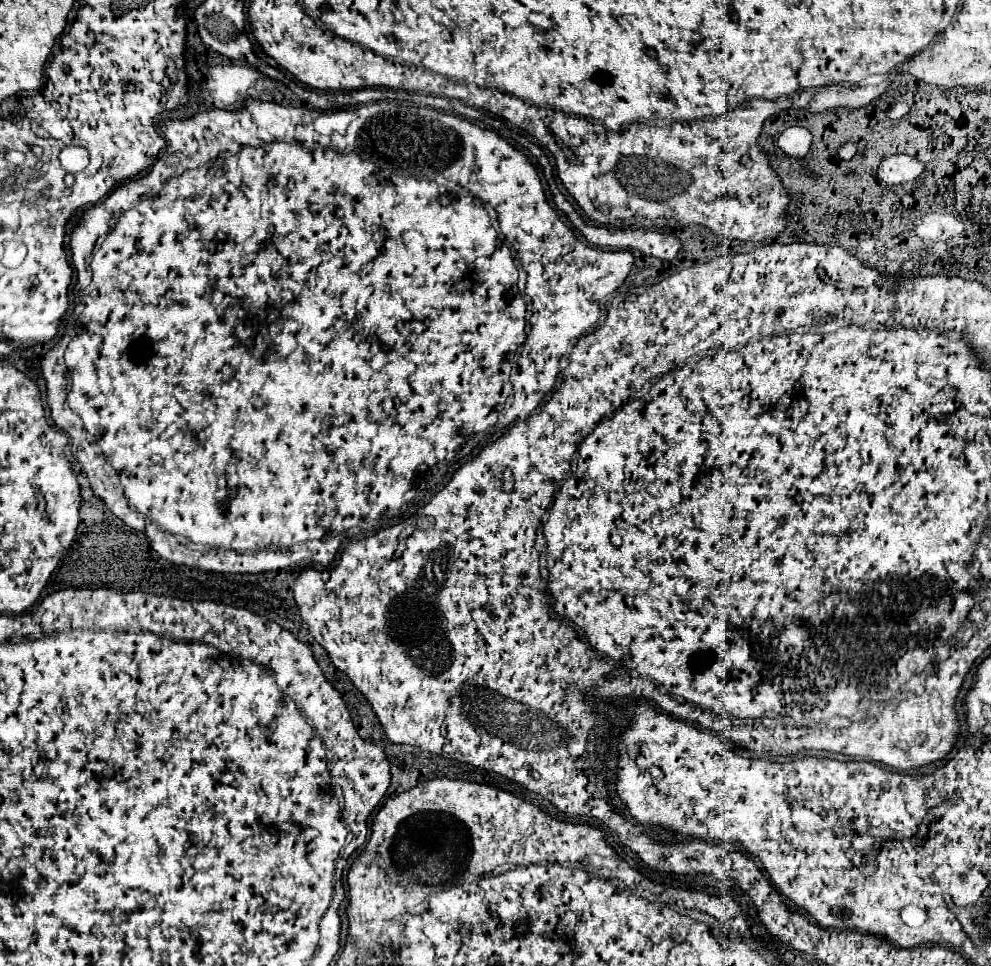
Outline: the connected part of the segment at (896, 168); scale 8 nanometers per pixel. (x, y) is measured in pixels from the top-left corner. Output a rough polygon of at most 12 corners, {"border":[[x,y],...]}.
{"border":[[907,154],[885,160],[885,184],[921,176],[925,166]]}

